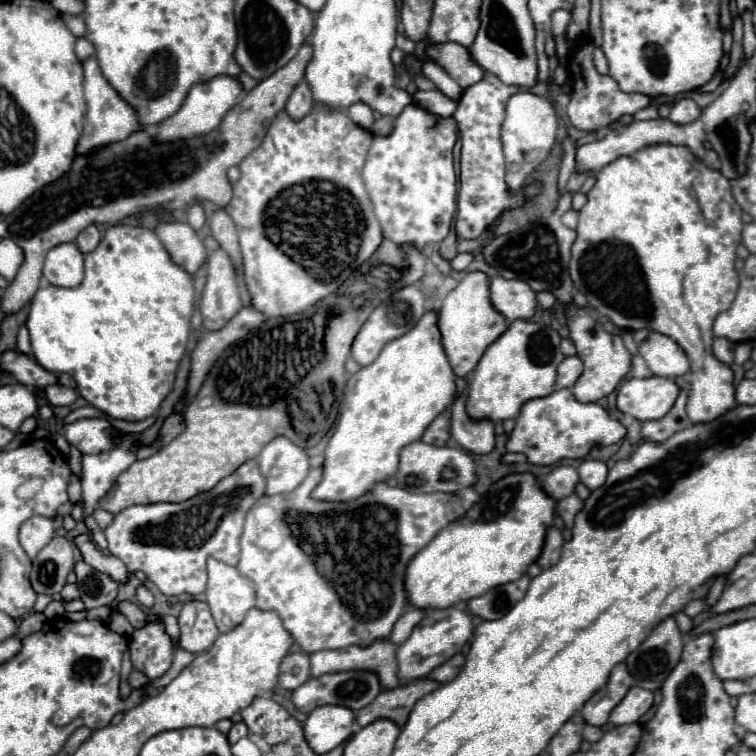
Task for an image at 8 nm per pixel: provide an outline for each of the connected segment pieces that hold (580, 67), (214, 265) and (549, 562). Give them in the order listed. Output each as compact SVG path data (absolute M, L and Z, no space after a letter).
M582 40L578 44L578 48L574 48L574 52L570 56L570 64L568 64L568 70L574 80L574 88L570 94L572 100L568 104L568 118L574 124L574 128L584 130L584 132L608 128L610 124L618 122L624 114L634 114L652 102L648 96L642 96L642 94L620 92L618 84L610 76L600 76L594 68L594 62L592 62L592 50L594 50L592 42Z
M218 248L208 256L208 280L202 292L202 320L206 330L220 330L238 310L242 300L234 280L230 256Z
M550 528L548 534L546 534L546 542L544 542L544 550L538 558L538 566L540 568L550 568L558 562L560 554L562 554L562 546L564 546L564 538L560 534L558 528Z

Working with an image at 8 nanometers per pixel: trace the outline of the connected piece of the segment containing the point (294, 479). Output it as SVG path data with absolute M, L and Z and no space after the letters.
M274 438L258 456L260 474L266 478L266 496L290 494L298 488L310 470L308 452L288 438Z

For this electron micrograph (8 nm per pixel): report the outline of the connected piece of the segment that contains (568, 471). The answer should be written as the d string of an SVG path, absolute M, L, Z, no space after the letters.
M558 466L558 468L554 468L554 470L542 480L542 486L544 486L544 490L546 490L552 498L560 500L560 498L564 498L564 496L574 494L574 488L576 488L578 482L580 482L580 478L578 478L578 470L576 470L574 466Z

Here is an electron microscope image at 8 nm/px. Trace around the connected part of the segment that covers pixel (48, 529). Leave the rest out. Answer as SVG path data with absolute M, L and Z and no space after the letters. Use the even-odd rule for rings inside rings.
M32 516L20 526L20 544L30 560L34 560L38 550L42 550L52 538L54 538L54 524L50 518Z

